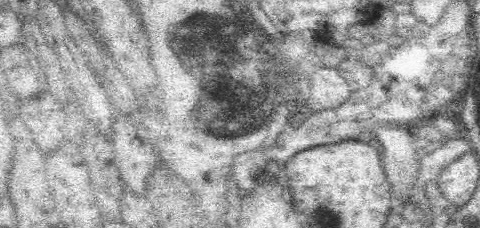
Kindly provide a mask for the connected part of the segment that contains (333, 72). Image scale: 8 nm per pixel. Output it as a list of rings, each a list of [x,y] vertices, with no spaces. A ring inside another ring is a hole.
[[[322,66],[310,78],[312,107],[331,110],[345,104],[352,90],[335,66]]]

